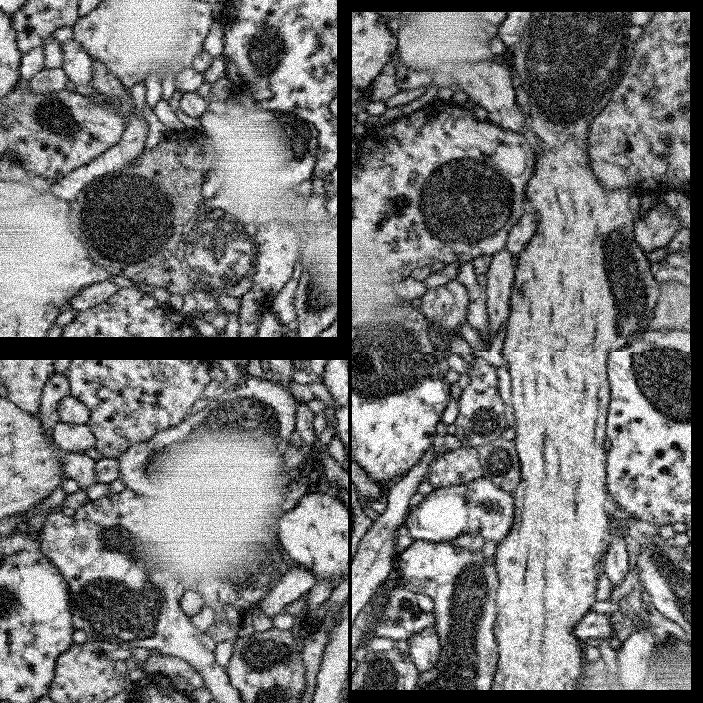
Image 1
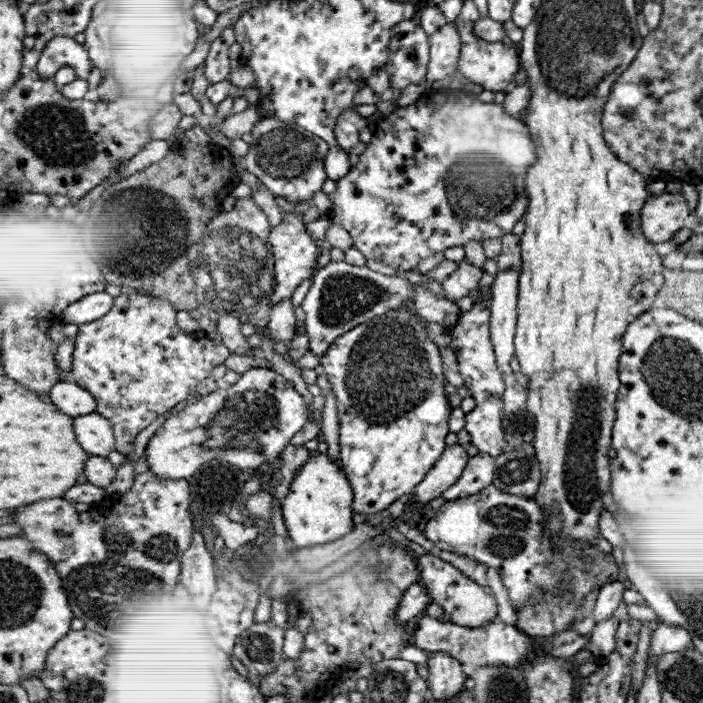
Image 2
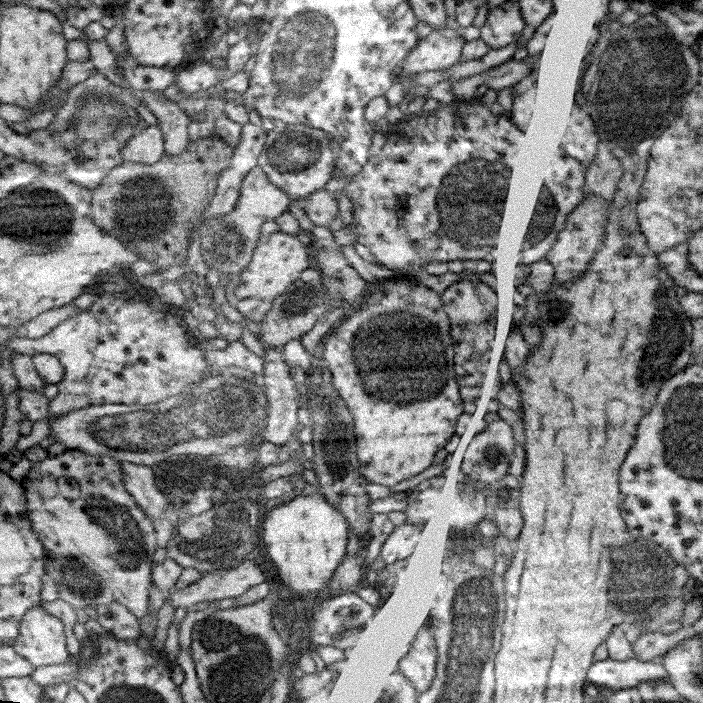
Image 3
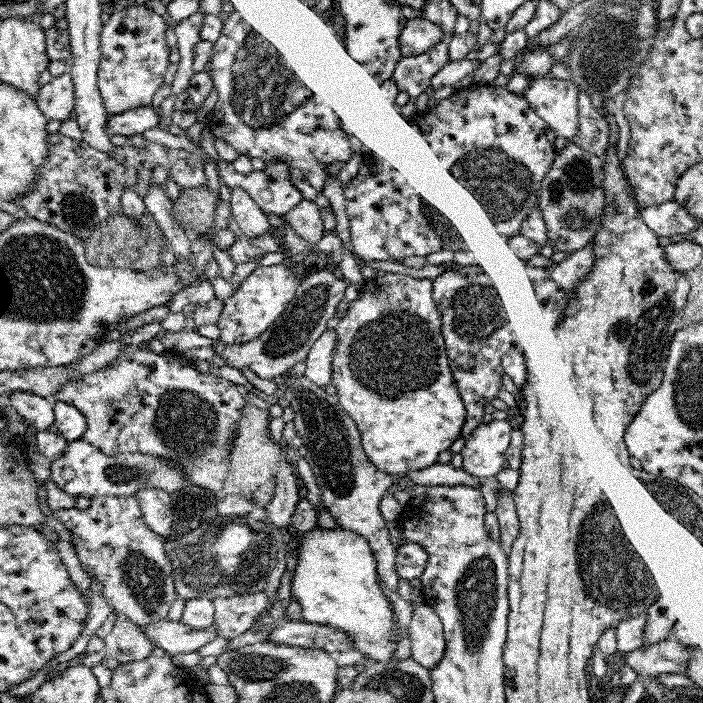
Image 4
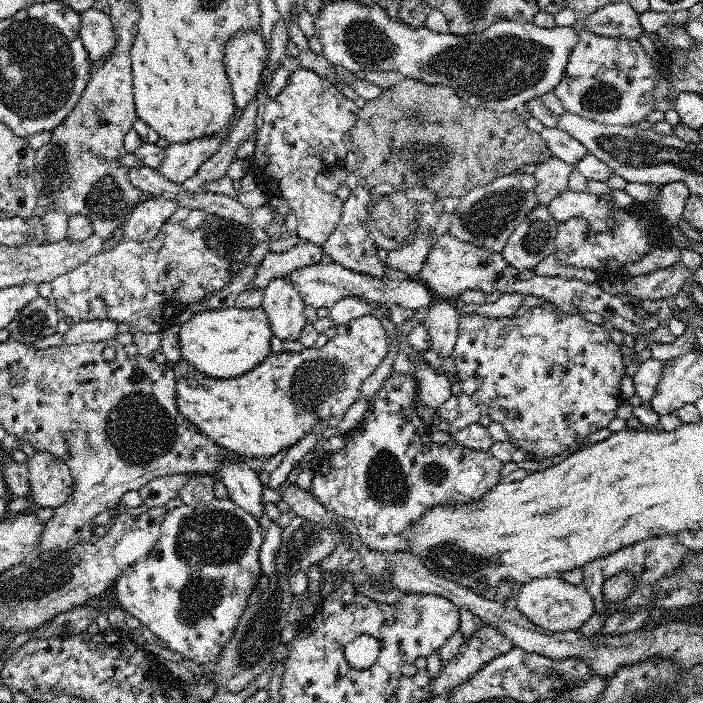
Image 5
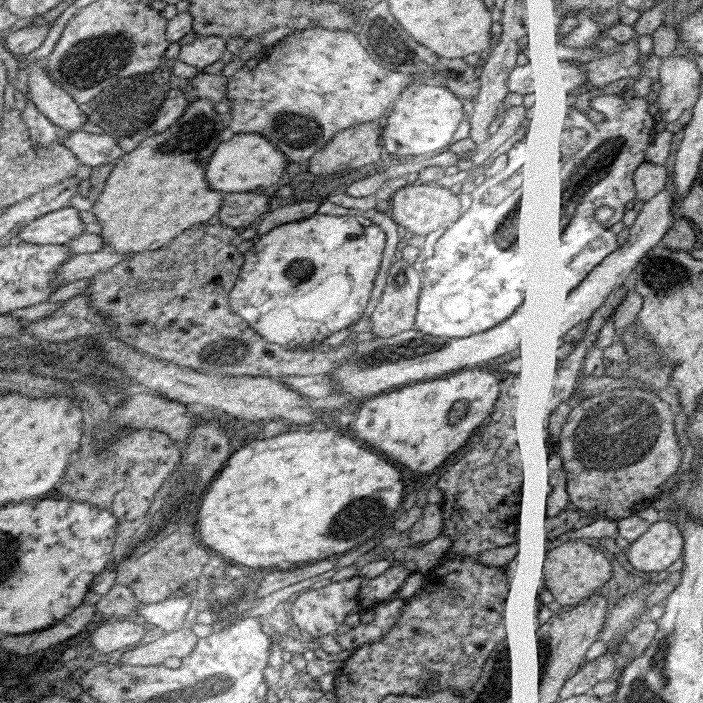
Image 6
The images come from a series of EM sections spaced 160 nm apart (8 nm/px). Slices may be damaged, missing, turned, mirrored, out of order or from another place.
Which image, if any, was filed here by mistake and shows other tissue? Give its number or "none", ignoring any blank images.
6

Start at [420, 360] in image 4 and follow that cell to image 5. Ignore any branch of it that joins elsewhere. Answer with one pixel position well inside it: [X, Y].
[256, 416]

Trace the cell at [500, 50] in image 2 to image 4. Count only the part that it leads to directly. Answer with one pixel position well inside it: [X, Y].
[554, 99]

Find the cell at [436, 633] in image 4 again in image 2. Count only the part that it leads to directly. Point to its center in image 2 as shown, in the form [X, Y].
[447, 678]

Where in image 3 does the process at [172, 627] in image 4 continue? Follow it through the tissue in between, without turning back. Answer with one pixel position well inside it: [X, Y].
[222, 585]

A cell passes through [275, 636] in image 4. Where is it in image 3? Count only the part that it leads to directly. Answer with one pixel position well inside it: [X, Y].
[344, 621]

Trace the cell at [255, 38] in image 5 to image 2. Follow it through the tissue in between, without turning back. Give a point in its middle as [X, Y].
[70, 398]

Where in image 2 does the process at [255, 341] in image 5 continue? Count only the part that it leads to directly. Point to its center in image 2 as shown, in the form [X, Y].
[319, 511]

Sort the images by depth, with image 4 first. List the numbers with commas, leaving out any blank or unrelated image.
4, 3, 1, 2, 5

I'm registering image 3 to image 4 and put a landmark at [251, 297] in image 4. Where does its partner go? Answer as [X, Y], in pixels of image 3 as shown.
[252, 272]

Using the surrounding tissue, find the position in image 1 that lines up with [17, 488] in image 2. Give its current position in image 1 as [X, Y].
[13, 496]

